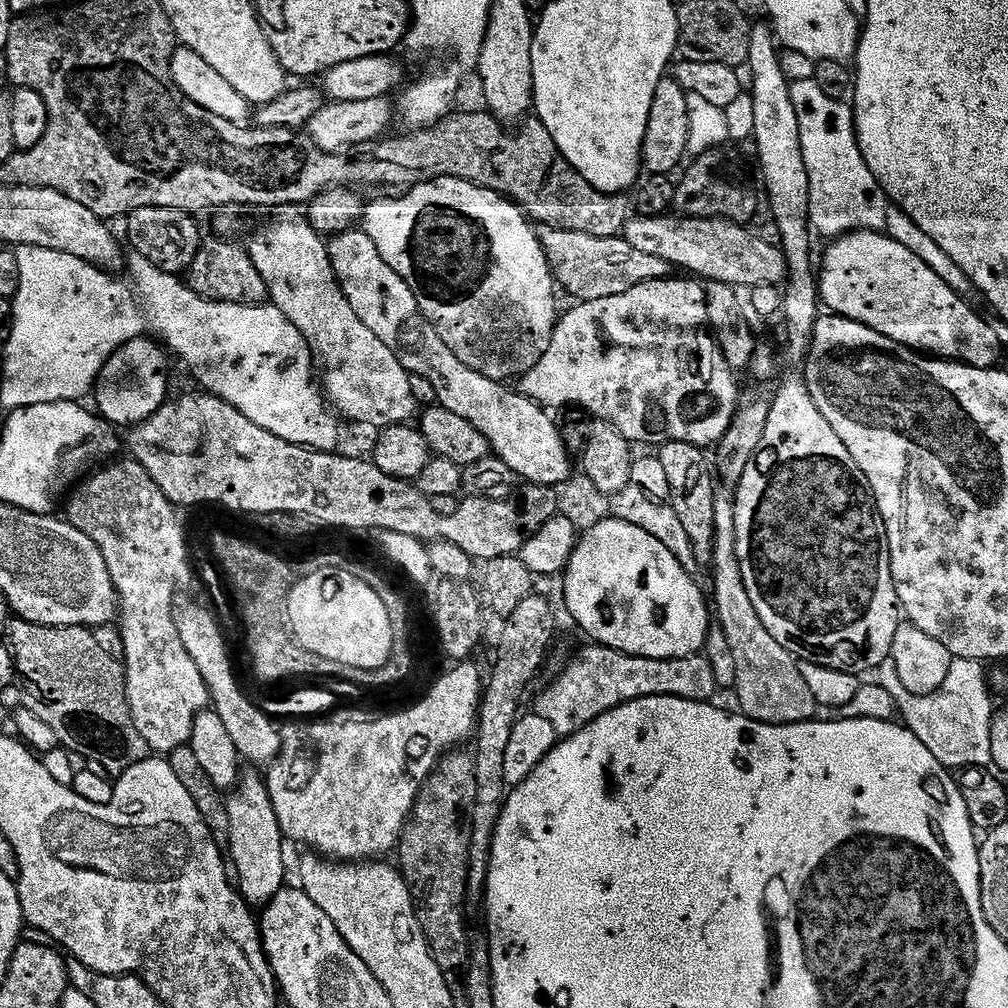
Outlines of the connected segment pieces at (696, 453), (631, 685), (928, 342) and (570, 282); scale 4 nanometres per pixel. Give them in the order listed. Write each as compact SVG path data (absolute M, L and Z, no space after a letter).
M669 442L658 448L658 459L666 469L666 479L670 481L672 505L674 510L678 510L682 526L686 526L686 536L690 538L690 546L694 546L697 558L711 557L716 534L714 502L718 491L718 476L714 471L713 457L704 452L707 451L701 445L690 442Z
M595 642L587 645L568 665L564 673L541 694L536 700L535 715L546 718L550 726L554 726L557 737L573 736L578 730L590 726L602 714L622 706L626 702L634 702L638 698L647 696L673 696L683 700L713 699L712 695L718 692L718 685L714 678L714 666L710 666L707 655L687 656L686 658L674 658L673 660L659 660L658 658L642 658L631 656L625 652L619 652L613 648L605 648L603 644Z
M883 231L850 232L831 241L824 252L824 268L819 269L820 299L829 313L862 322L878 334L933 358L969 364L971 368L995 368L1000 360L1000 336L954 291L906 246Z
M547 226L541 227L538 235L557 285L563 291L565 288L570 295L577 296L575 299L580 302L614 298L614 294L626 294L626 290L647 280L663 280L670 272L670 265L662 258L634 250L634 246L620 236L594 238L590 234Z

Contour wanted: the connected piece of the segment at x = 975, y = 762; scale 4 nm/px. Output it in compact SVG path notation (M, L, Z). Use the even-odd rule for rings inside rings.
M953 659L952 669L934 694L919 696L910 694L898 678L898 670L890 662L880 665L880 684L864 684L860 688L861 677L854 672L830 670L809 660L799 661L802 678L810 686L817 705L824 708L840 708L834 712L838 720L891 720L895 721L896 708L903 723L938 758L938 762L949 770L965 768L988 768L992 764L990 754L990 726L992 725L994 693L988 682L985 665L978 660Z

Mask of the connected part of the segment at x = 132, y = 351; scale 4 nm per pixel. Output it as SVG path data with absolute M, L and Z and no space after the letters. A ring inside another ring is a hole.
M143 336L131 339L111 356L101 372L101 381L111 383L109 386L102 384L97 387L95 393L99 406L97 409L101 416L115 427L133 428L152 417L167 401L165 378L168 370L167 351L149 338Z

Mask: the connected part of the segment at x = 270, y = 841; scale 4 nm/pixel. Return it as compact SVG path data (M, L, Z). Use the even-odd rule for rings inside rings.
M247 776L237 783L226 800L230 818L230 838L226 852L230 857L231 867L238 870L238 891L244 901L250 906L263 906L269 904L280 893L280 889L285 887L286 837L278 826L278 818L274 814L267 783L261 777L259 780L256 776Z

